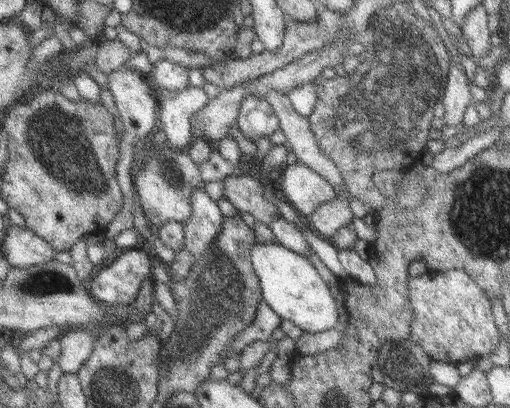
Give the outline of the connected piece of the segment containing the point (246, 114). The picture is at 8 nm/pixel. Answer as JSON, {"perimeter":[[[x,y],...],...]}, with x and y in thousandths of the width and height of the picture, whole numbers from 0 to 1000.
{"perimeter":[[[488,235],[471,252],[463,287],[463,309],[480,341],[498,348],[508,336],[524,336],[549,319],[537,275],[516,240]]]}

